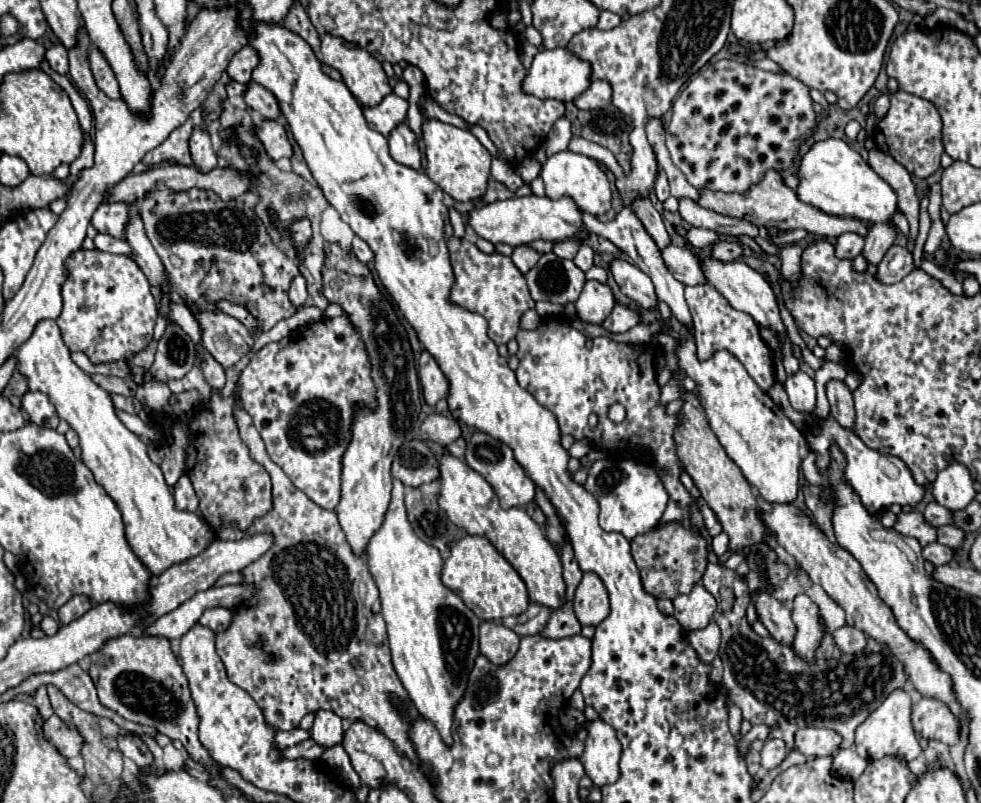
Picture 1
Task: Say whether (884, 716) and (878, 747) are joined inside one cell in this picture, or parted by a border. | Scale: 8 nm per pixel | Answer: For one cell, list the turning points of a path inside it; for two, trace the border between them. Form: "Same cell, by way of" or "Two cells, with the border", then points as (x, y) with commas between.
Same cell, by way of (890, 722)

